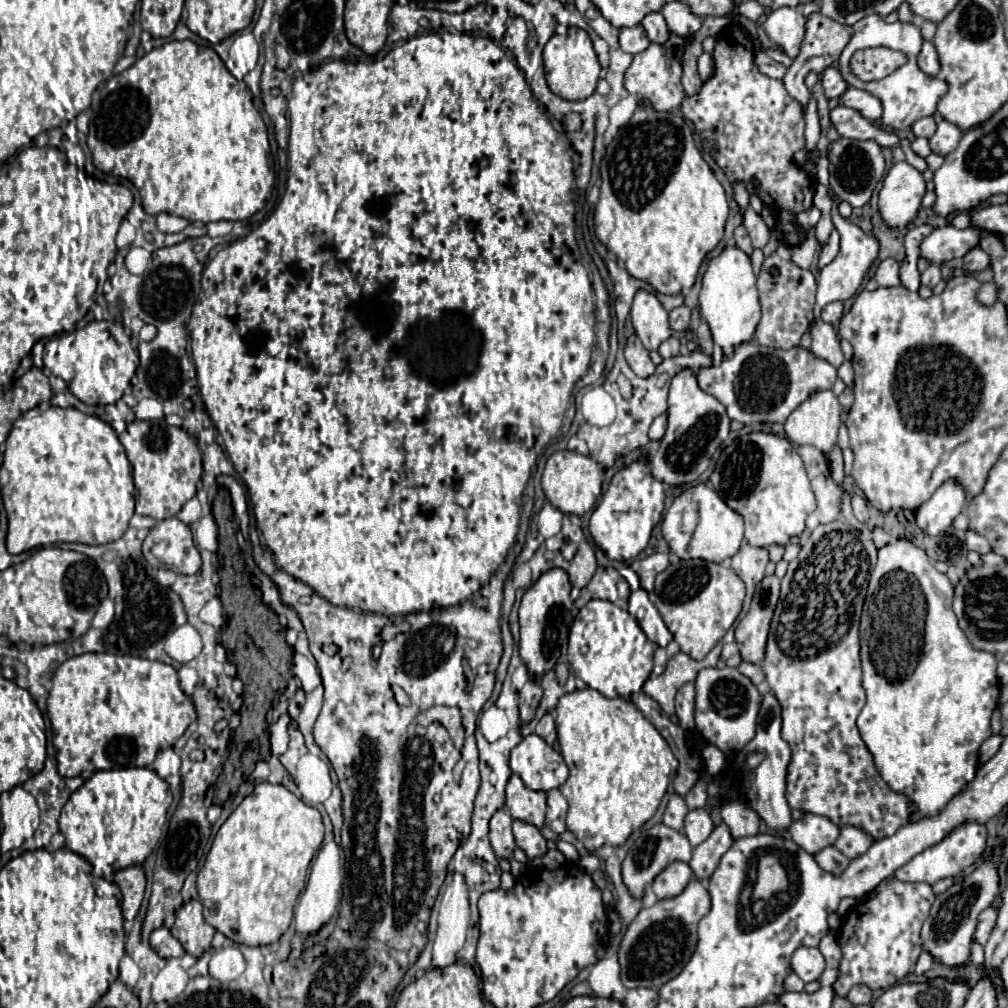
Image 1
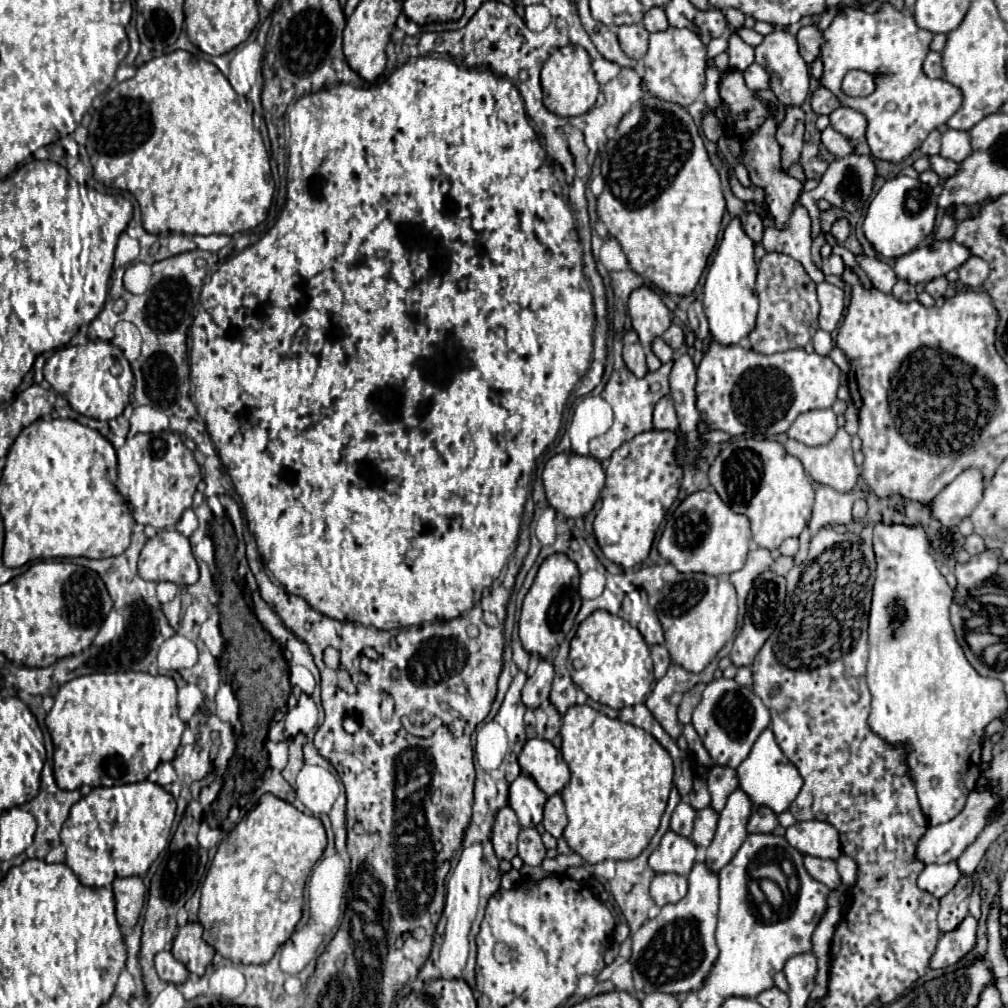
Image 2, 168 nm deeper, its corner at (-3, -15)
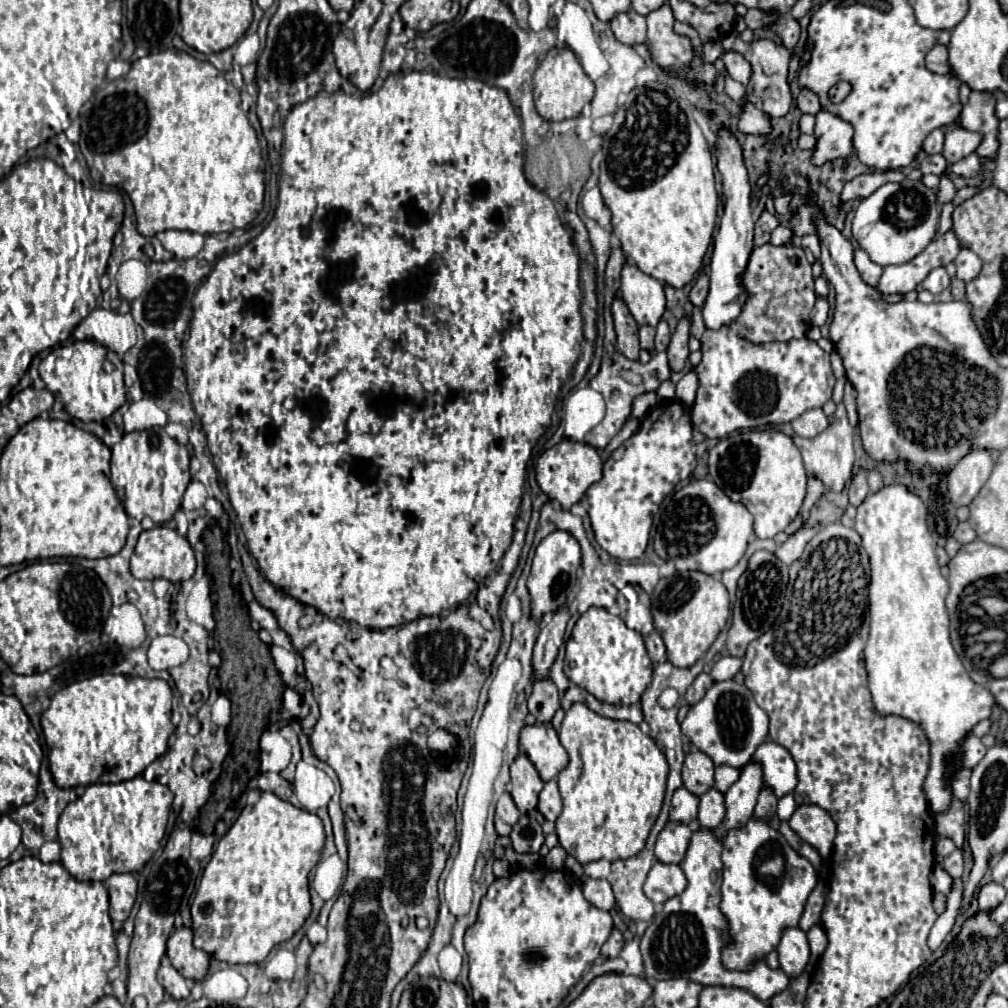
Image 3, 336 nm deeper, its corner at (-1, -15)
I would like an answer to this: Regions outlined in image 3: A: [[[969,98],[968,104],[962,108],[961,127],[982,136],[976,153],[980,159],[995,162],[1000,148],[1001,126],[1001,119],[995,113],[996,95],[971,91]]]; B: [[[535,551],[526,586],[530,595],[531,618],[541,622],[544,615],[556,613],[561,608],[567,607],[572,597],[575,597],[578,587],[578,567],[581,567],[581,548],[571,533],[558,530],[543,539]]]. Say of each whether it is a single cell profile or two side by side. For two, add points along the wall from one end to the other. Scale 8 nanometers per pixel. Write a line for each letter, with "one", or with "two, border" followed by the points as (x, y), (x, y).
A: one
B: one

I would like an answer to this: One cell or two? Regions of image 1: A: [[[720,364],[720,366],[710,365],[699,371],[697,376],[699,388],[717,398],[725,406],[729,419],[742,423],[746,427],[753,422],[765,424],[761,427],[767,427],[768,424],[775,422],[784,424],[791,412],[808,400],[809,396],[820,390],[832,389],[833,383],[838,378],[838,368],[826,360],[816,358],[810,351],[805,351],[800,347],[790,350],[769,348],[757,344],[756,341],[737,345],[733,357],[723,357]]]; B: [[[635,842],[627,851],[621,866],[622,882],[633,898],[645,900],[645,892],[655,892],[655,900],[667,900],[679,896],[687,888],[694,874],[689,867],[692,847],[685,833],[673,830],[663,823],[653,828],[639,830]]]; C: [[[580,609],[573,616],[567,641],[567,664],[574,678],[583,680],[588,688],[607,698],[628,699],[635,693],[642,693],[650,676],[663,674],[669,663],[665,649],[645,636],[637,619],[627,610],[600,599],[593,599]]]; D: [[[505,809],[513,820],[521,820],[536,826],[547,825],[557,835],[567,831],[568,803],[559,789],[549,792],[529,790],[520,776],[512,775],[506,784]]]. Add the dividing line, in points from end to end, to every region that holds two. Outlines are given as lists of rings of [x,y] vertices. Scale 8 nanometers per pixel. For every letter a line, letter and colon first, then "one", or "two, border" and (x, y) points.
A: one
B: two, border (687, 863), (678, 860), (671, 861), (649, 884), (649, 891)
C: two, border (657, 647), (653, 652), (652, 675)
D: two, border (546, 793), (544, 819), (546, 824)

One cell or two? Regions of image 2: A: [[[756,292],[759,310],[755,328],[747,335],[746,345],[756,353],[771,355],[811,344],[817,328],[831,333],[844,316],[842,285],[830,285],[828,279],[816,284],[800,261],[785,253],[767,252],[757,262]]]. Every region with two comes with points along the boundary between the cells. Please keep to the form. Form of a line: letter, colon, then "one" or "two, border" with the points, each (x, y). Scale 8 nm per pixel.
A: two, border (817, 284), (816, 297), (819, 305), (817, 321), (819, 327)

